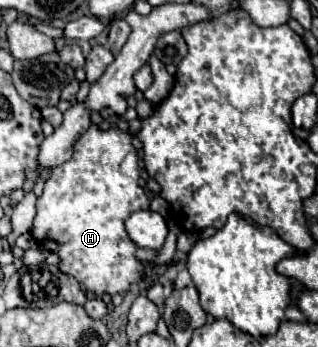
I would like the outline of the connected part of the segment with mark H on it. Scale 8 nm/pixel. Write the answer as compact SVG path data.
M90 124L90 128L74 144L72 158L54 168L50 180L44 184L44 194L36 204L38 214L34 218L32 236L42 248L60 256L60 270L74 276L82 290L90 290L98 296L124 294L130 284L136 284L144 276L144 264L134 256L136 244L124 230L124 222L132 212L146 210L150 206L148 196L138 186L138 176L138 154L132 146L132 136L120 128L100 130L96 124Z

